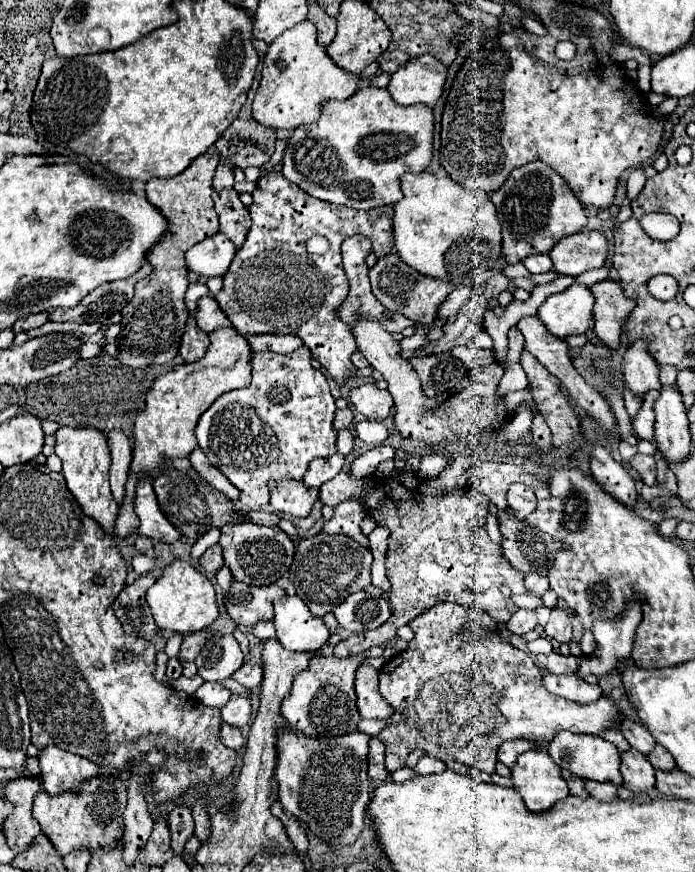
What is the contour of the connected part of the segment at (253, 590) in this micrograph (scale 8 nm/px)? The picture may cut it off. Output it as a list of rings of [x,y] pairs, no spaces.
[[[239,580],[231,582],[223,598],[223,610],[237,622],[237,626],[255,626],[261,620],[273,620],[273,600],[285,596],[277,584],[247,586]]]

